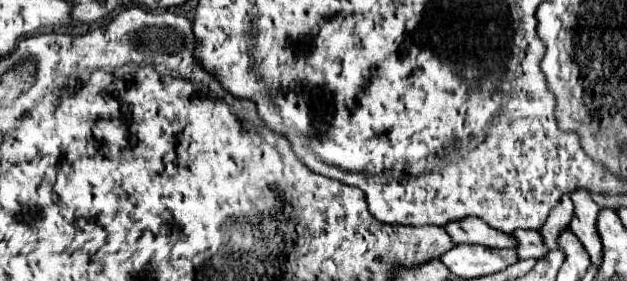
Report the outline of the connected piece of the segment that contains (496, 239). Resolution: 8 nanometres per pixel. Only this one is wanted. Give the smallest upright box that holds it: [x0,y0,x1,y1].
[445,217,517,249]

